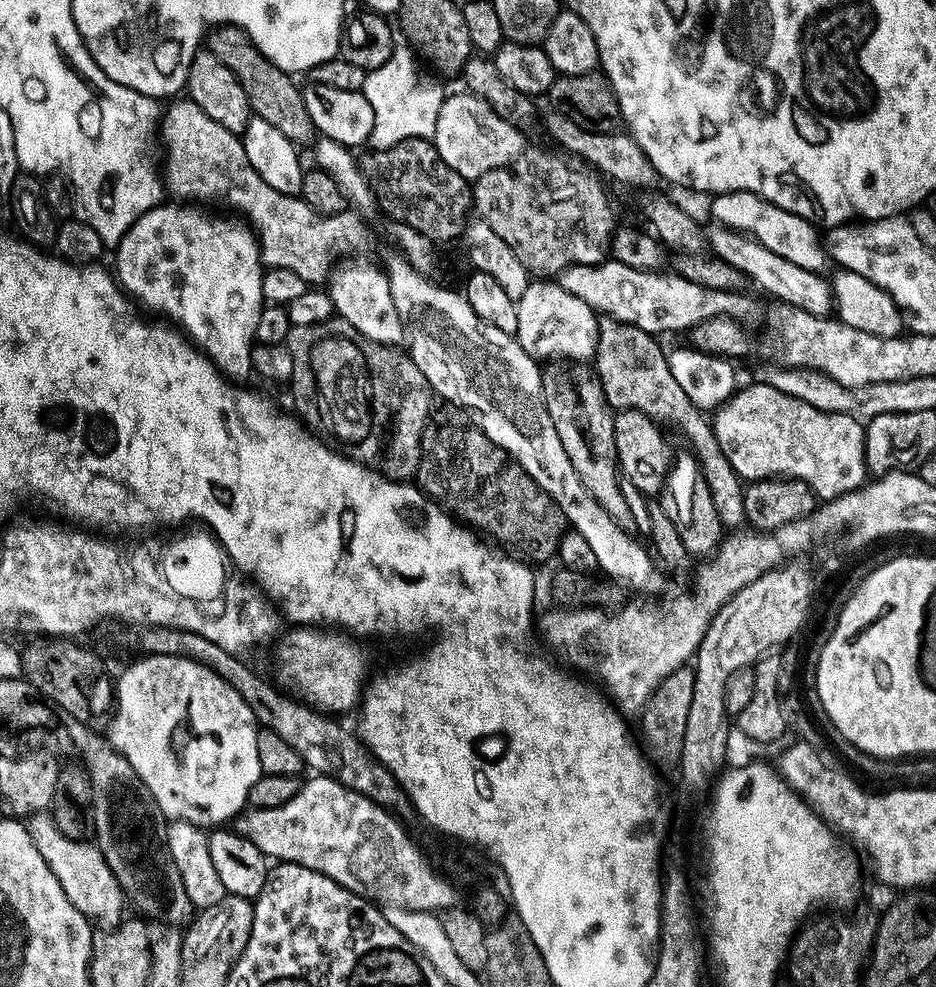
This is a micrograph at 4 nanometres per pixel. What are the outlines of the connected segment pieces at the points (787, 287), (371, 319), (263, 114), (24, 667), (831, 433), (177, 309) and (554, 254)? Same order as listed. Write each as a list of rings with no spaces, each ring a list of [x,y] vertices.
[[[713,225],[707,231],[706,242],[709,249],[717,259],[734,266],[752,283],[752,281],[769,297],[782,301],[784,304],[798,306],[806,313],[815,316],[828,316],[834,308],[831,285],[817,271],[808,270],[788,262],[782,256],[770,252],[755,238],[744,233],[737,232],[721,225]]]
[[[352,260],[345,268],[337,267],[326,281],[326,291],[332,299],[335,315],[350,322],[359,335],[380,344],[399,345],[404,340],[404,327],[390,298],[388,274],[383,267]]]
[[[233,24],[219,25],[207,33],[206,48],[214,54],[214,58],[218,58],[218,62],[234,70],[234,78],[238,78],[238,82],[242,82],[242,90],[246,90],[253,116],[270,122],[270,126],[275,126],[281,134],[286,134],[286,138],[290,138],[297,146],[311,145],[317,139],[318,133],[312,121],[313,109],[309,101],[308,104],[304,101],[299,86],[292,81],[295,79],[274,66],[274,62],[267,60],[242,29]]]
[[[40,638],[21,651],[21,673],[23,679],[31,685],[43,699],[52,703],[58,710],[64,710],[77,723],[87,723],[92,715],[111,709],[114,702],[114,684],[100,668],[99,658],[90,650],[76,644],[68,638]]]
[[[753,382],[733,392],[727,402],[715,409],[710,423],[726,461],[744,482],[773,478],[801,480],[814,490],[817,501],[827,502],[863,488],[869,475],[864,461],[865,425],[861,421],[846,414],[818,410],[798,398],[790,398],[790,394],[782,394],[782,390],[774,390],[769,384]]]
[[[161,202],[146,214],[142,214],[130,226],[130,230],[126,230],[126,234],[120,239],[120,243],[115,245],[116,268],[114,267],[114,279],[137,305],[140,303],[142,307],[149,308],[152,312],[161,312],[165,316],[161,316],[165,321],[179,326],[189,341],[195,347],[201,349],[204,355],[224,373],[225,377],[236,378],[232,376],[249,375],[252,372],[252,349],[256,339],[255,328],[258,326],[260,312],[266,307],[266,301],[262,294],[262,278],[266,271],[266,265],[260,259],[260,244],[256,241],[255,232],[248,227],[247,223],[241,222],[239,219],[236,219],[237,221],[227,220],[224,216],[211,216],[210,213],[203,212],[200,208],[203,207],[192,202]]]
[[[525,147],[514,162],[482,174],[482,178],[474,182],[475,215],[484,220],[486,226],[490,226],[490,230],[494,230],[494,234],[510,246],[510,250],[514,250],[518,262],[526,266],[528,273],[540,278],[555,277],[575,264],[601,263],[609,255],[610,241],[618,224],[612,213],[612,200],[604,189],[605,181],[591,171],[579,172],[571,168],[563,155],[552,152],[544,148]]]

